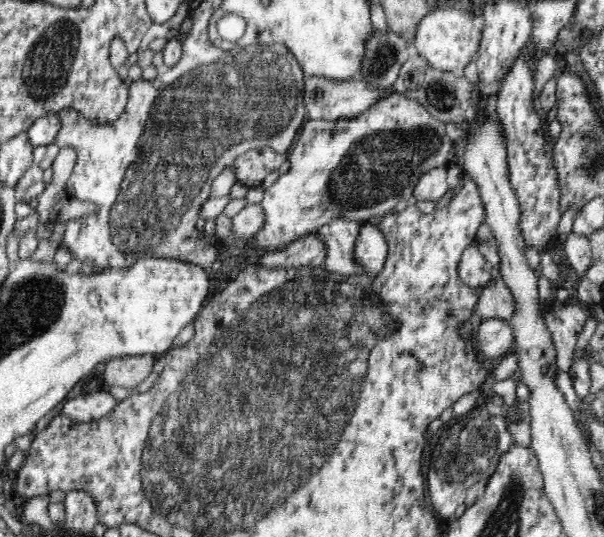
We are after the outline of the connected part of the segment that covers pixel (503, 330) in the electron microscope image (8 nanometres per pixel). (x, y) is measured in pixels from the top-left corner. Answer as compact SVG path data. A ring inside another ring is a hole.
M501 318L483 319L477 330L475 346L487 358L497 358L511 353L513 329Z

